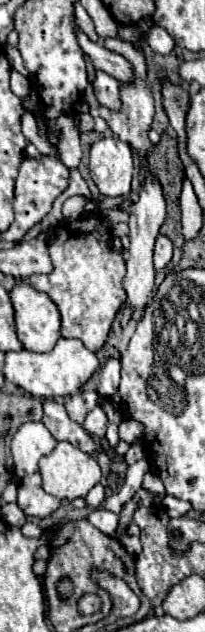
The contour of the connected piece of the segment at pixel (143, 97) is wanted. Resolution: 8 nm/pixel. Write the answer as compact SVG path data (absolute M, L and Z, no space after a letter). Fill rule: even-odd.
M104 39L104 47L108 51L114 51L114 53L120 53L122 57L126 57L132 65L132 73L134 73L134 79L132 83L120 83L120 109L118 111L112 111L108 107L100 106L98 109L88 109L88 112L96 118L102 117L108 127L120 137L124 139L126 143L130 143L132 149L136 149L136 153L140 155L140 159L144 161L144 151L152 151L152 143L148 139L148 129L150 129L150 123L152 123L152 115L154 115L154 99L152 99L152 93L150 89L146 87L146 61L144 61L144 55L142 51L134 45L134 43L128 43L128 41L122 41L122 39Z

